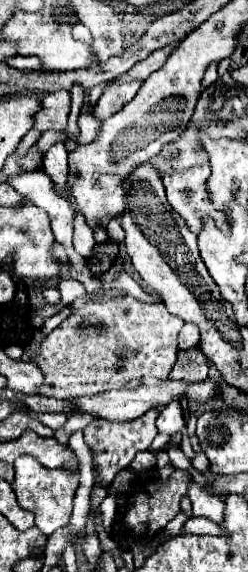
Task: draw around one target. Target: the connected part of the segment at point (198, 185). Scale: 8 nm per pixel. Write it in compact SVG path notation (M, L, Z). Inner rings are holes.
M195 165L181 173L163 177L169 205L187 221L193 233L199 233L201 229L201 223L197 217L199 213L213 217L221 229L227 229L225 215L213 209L209 195L205 191L205 181L209 173L211 173L209 165Z

